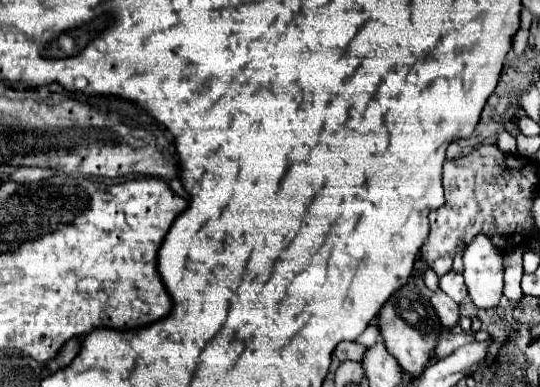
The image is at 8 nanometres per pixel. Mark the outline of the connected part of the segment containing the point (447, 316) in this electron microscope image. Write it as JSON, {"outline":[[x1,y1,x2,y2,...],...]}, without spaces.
{"outline":[[415,276,415,278,413,278,413,284,431,300,431,304,433,304,433,308,435,308,439,320,441,320,443,330,449,330,449,328,457,326,457,322,459,322,459,304,457,304,457,302,453,302,453,300,451,300,445,292,441,292,441,290,437,290,437,292,429,290,429,288,423,284,423,278,421,278,421,276]]}

